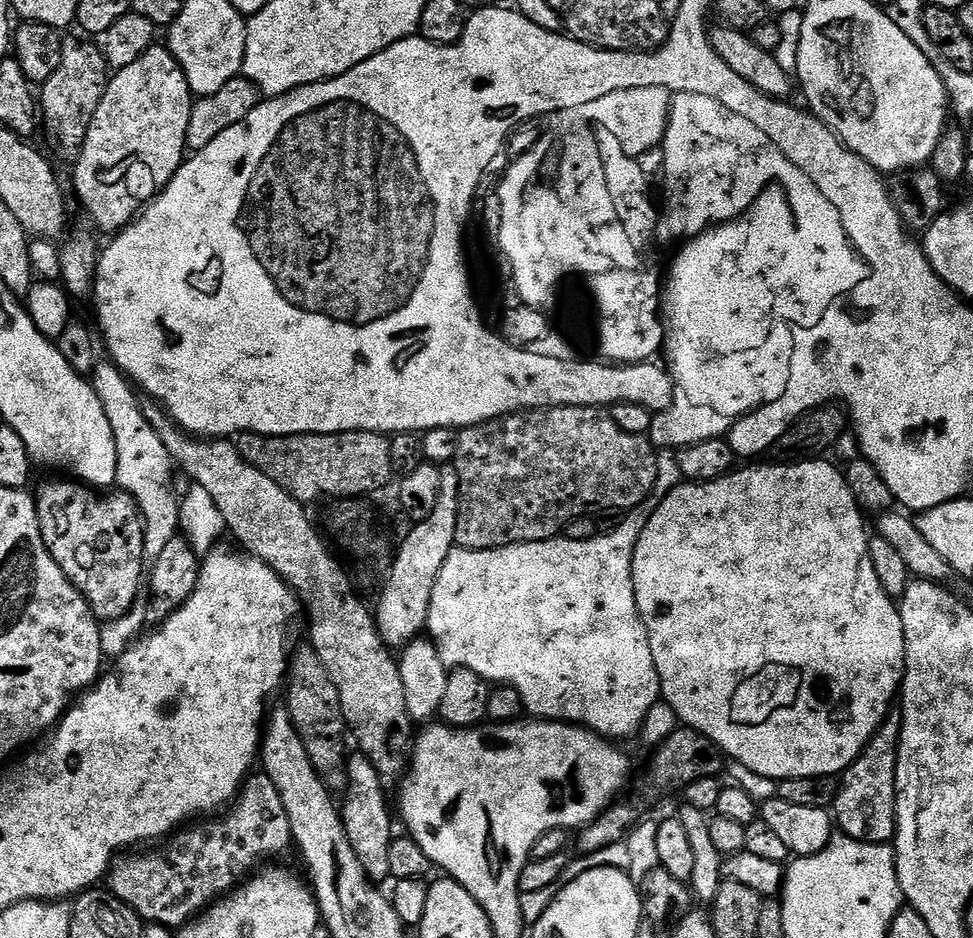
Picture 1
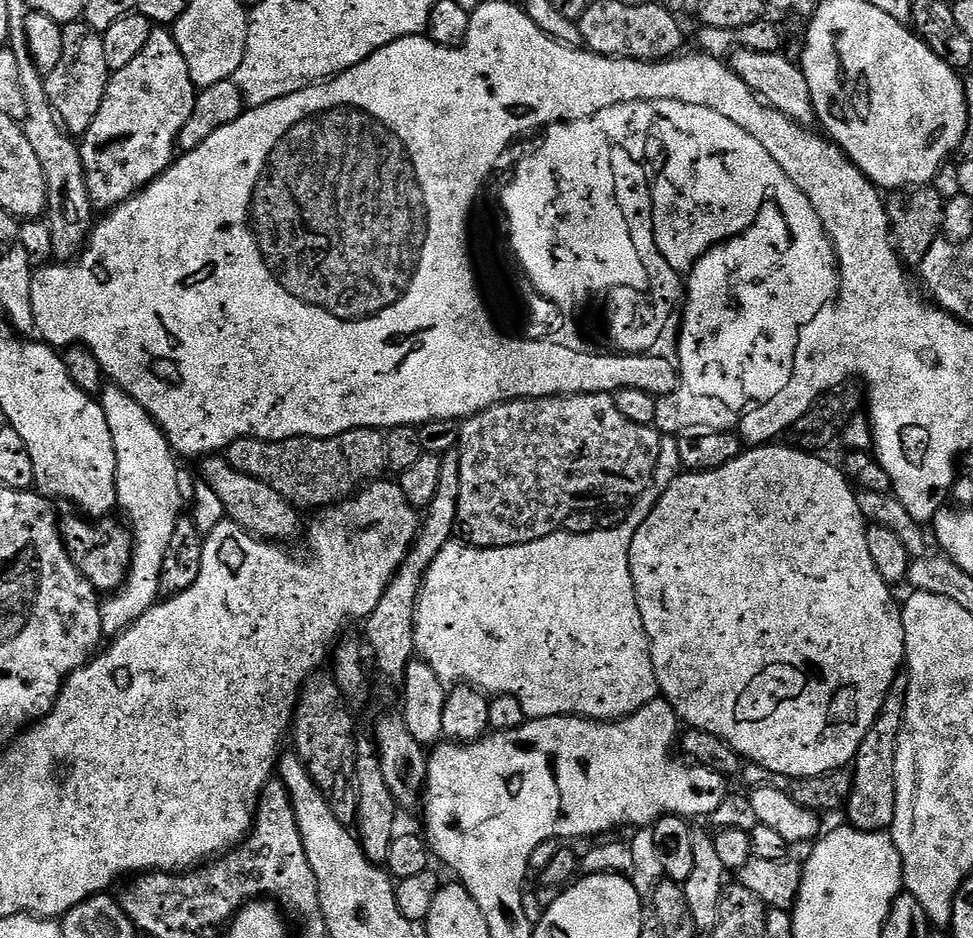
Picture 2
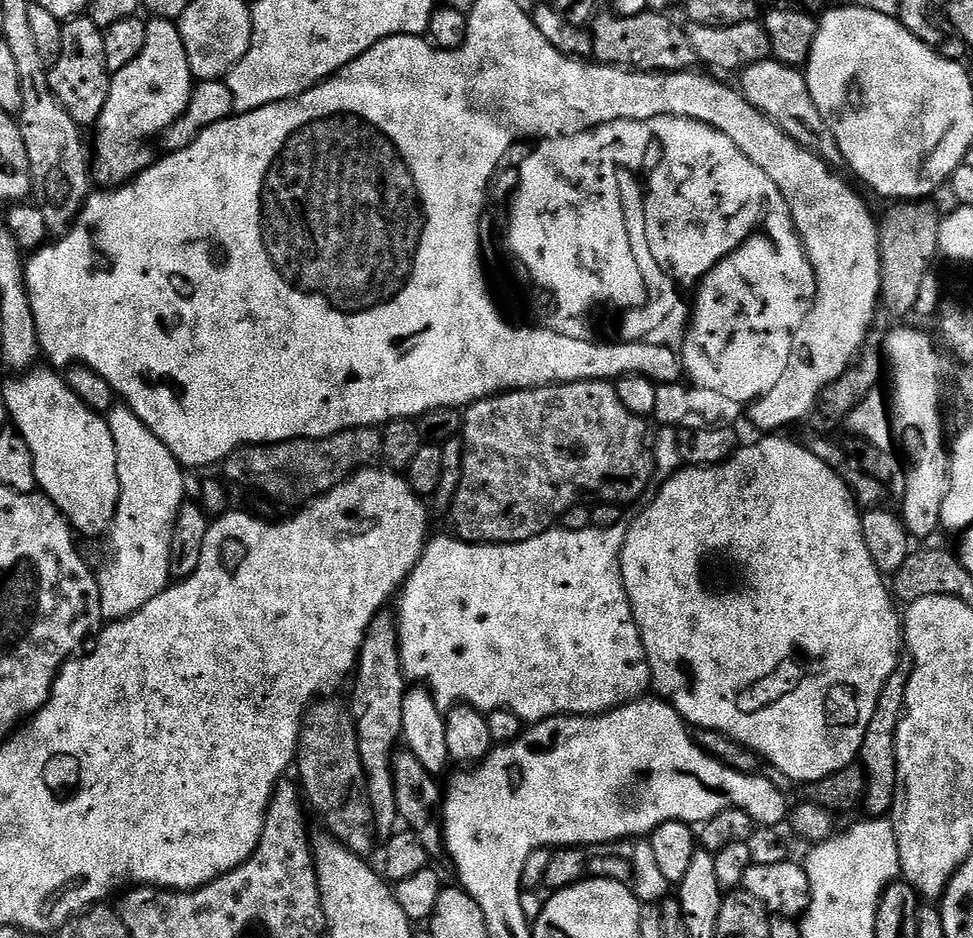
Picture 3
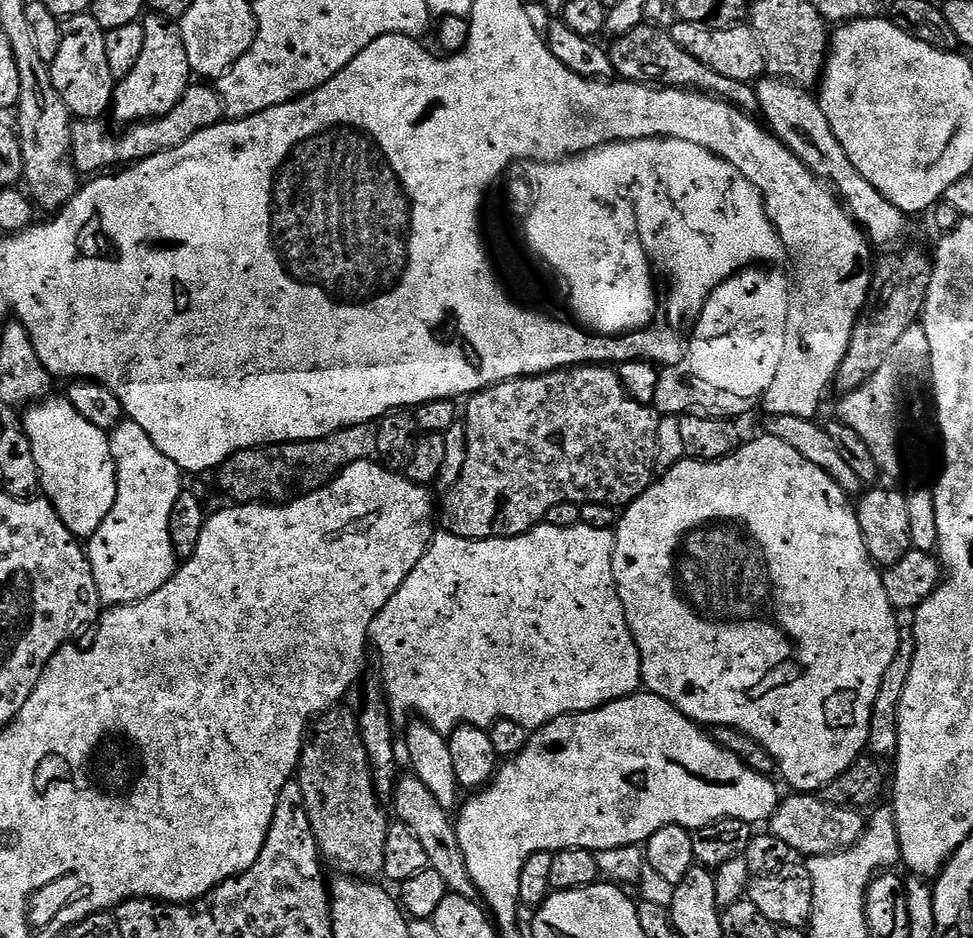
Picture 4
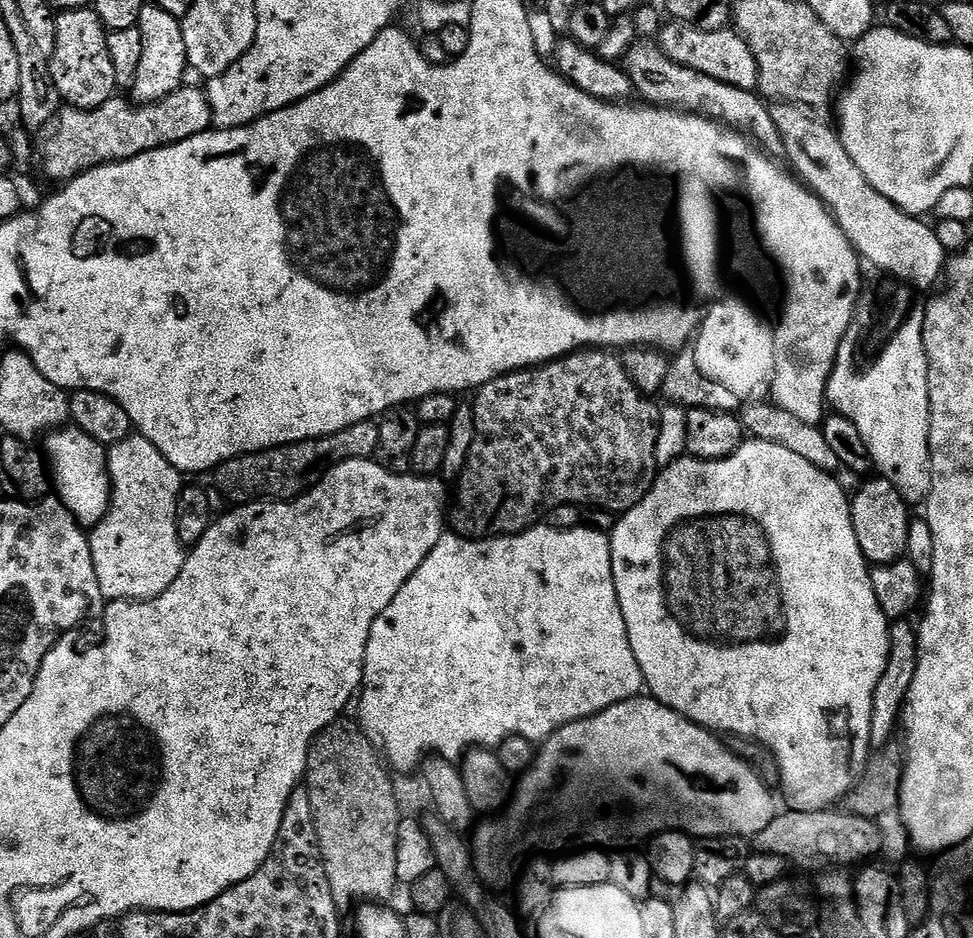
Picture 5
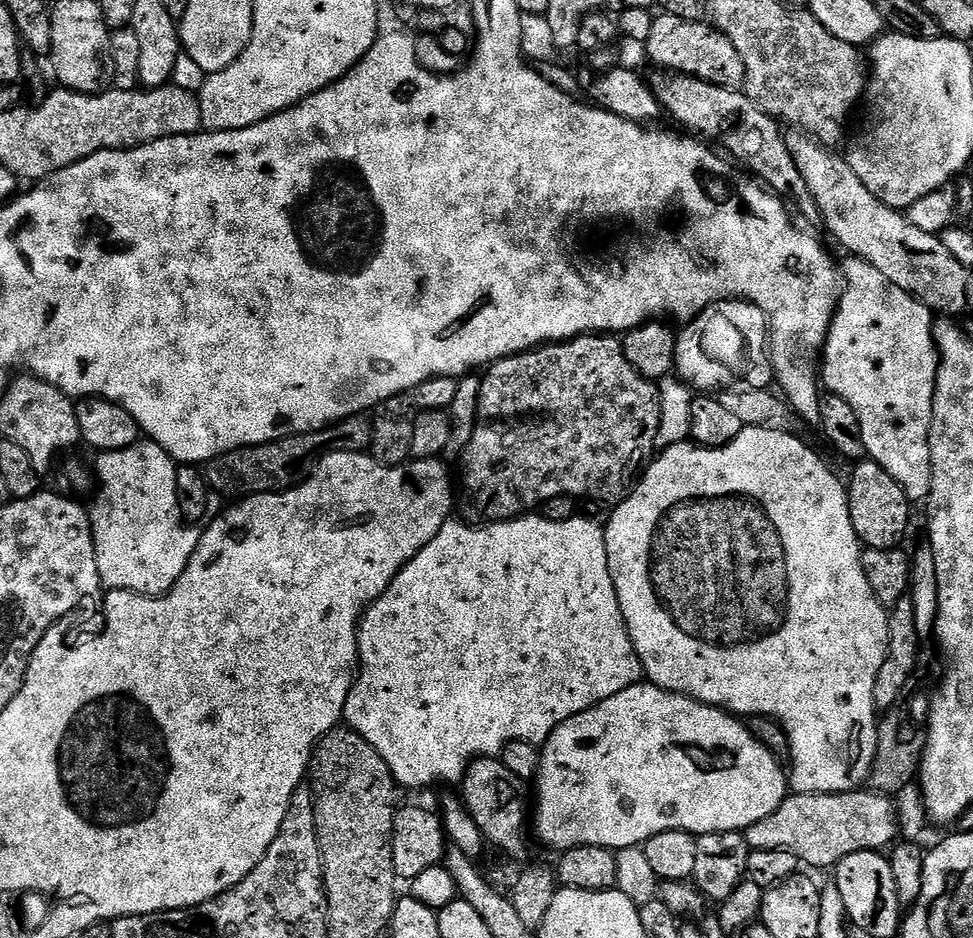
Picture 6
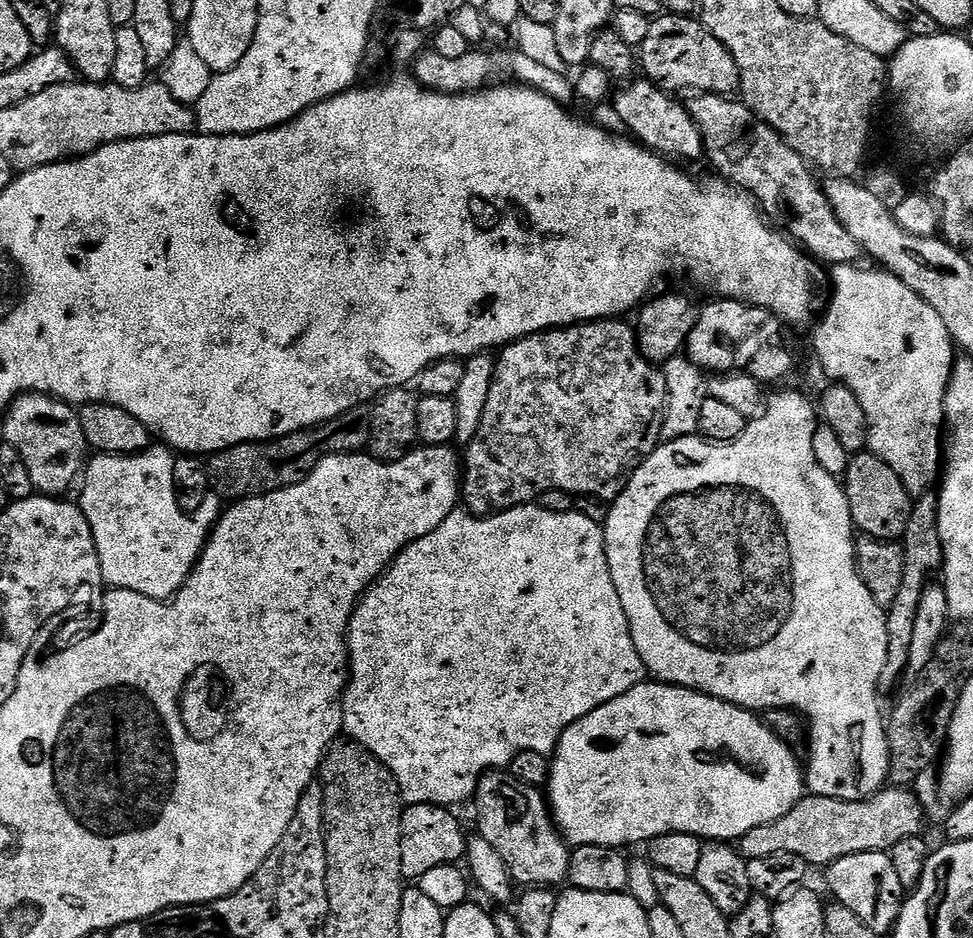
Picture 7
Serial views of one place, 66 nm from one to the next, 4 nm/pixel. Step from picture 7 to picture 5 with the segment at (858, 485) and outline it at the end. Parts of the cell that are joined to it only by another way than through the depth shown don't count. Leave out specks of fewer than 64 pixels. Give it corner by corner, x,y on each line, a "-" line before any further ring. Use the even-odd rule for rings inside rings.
875,478
868,480
856,496
851,497
852,525
858,538
858,546
864,552
864,559
873,565
892,564
901,559
908,550
909,501
905,493
899,492
890,480

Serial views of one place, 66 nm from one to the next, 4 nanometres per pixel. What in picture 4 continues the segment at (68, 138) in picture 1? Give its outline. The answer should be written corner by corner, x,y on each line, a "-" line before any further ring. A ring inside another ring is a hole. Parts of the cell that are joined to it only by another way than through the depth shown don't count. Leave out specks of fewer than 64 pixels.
90,14
69,16
61,23
62,43
58,45
58,58
51,64
54,90
66,102
76,120
99,120
112,107
116,80
110,74
106,59
105,30

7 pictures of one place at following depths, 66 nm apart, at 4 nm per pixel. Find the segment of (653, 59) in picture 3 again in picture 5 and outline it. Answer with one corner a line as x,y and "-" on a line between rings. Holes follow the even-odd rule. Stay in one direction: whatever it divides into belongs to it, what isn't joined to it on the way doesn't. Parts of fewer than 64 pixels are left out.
640,38
635,42
637,44
630,45
622,59
622,67
633,89
637,93
641,92
645,101
654,106
671,106
707,116
709,120
718,120
727,127
747,134
765,153
783,153
784,143
780,140
778,126
774,126
769,105
755,91
747,92
738,86
718,82
718,78
710,78
710,74
702,74
674,63
655,39

